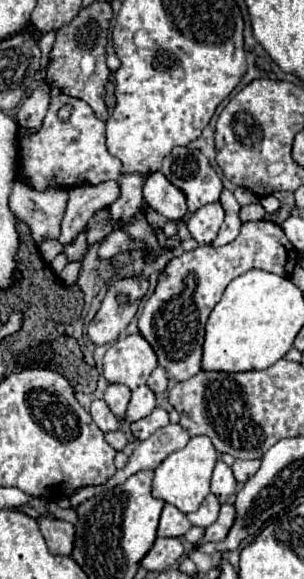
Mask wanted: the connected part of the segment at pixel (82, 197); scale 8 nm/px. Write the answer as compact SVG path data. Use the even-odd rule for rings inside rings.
M107 180L97 186L77 186L69 190L69 204L61 224L61 242L71 242L87 228L89 218L119 198L119 180Z

